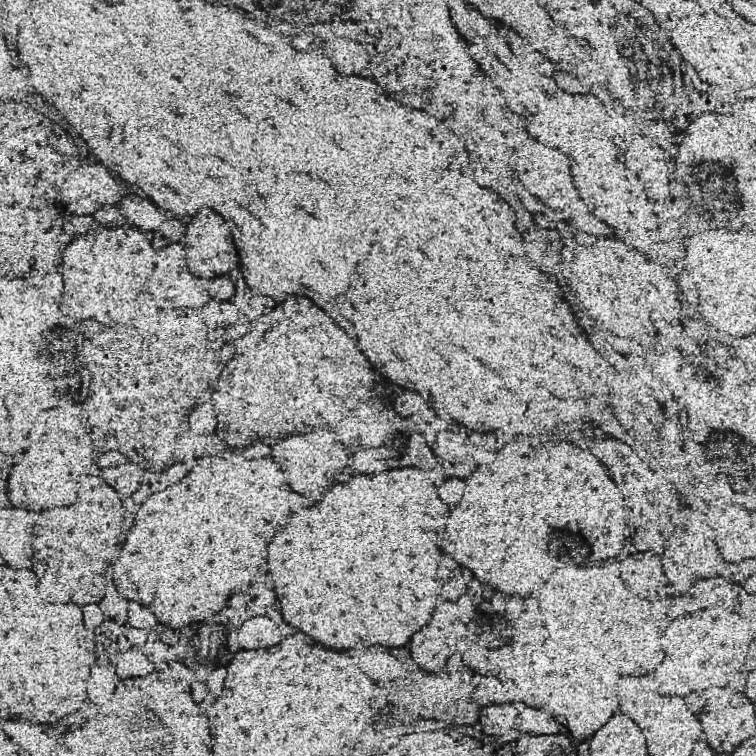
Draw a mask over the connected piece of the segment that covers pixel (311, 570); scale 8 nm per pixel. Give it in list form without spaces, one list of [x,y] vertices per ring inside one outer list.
[[[418,467],[390,469],[390,471],[382,471],[378,475],[356,475],[348,485],[334,487],[320,503],[314,503],[312,507],[292,515],[282,531],[279,528],[273,539],[268,543],[266,549],[268,577],[270,582],[273,583],[274,589],[276,589],[278,599],[280,599],[284,619],[292,627],[296,627],[296,629],[304,631],[306,635],[310,635],[314,641],[338,651],[375,645],[402,647],[420,627],[424,627],[424,625],[428,625],[432,621],[432,611],[436,609],[438,595],[440,595],[440,591],[444,587],[444,579],[438,577],[442,551],[436,545],[436,531],[446,525],[448,517],[450,517],[450,507],[440,499],[436,485]]]

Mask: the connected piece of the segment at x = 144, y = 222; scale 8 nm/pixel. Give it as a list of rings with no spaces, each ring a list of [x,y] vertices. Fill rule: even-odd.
[[[124,195],[118,203],[118,211],[126,221],[132,223],[132,227],[154,233],[162,223],[162,211],[156,207],[156,203],[142,195]]]

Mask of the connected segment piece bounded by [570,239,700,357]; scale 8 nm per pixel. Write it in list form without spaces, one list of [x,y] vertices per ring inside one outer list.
[[[604,239],[596,247],[582,247],[574,259],[570,283],[576,289],[584,311],[590,313],[596,319],[596,323],[602,325],[606,331],[618,337],[634,339],[644,349],[658,353],[658,355],[672,355],[676,351],[684,357],[690,357],[690,355],[700,357],[698,343],[692,337],[688,337],[680,325],[680,301],[676,297],[672,281],[646,255],[626,247],[622,241]]]

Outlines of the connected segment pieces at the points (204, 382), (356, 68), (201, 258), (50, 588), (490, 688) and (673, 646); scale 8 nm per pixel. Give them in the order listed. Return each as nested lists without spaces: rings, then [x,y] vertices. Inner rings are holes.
[[[144,291],[138,297],[136,317],[124,327],[104,327],[94,319],[82,323],[92,391],[80,409],[80,419],[102,451],[120,451],[144,471],[164,471],[172,457],[176,429],[196,399],[208,389],[212,367],[224,347],[220,329],[208,329],[190,309],[160,311]]]
[[[332,39],[324,45],[322,55],[330,59],[340,75],[350,75],[350,73],[364,73],[368,67],[366,59],[366,49],[350,39]]]
[[[200,209],[194,215],[192,225],[188,227],[188,233],[186,233],[184,251],[186,251],[188,269],[196,277],[206,279],[206,281],[220,277],[220,275],[228,275],[238,265],[238,249],[236,249],[234,241],[230,239],[230,229],[226,227],[224,219],[210,209]]]
[[[86,475],[80,483],[78,499],[60,509],[36,515],[32,530],[34,567],[40,593],[46,603],[102,603],[106,595],[106,569],[118,549],[125,517],[124,500],[100,477]]]
[[[484,677],[484,681],[474,691],[474,701],[480,705],[506,699],[506,687],[496,677]]]
[[[704,609],[694,615],[676,619],[662,633],[662,647],[666,651],[666,659],[654,673],[660,695],[676,695],[684,699],[690,693],[708,691],[712,687],[726,687],[730,679],[740,675],[746,663],[746,621],[736,613]]]

